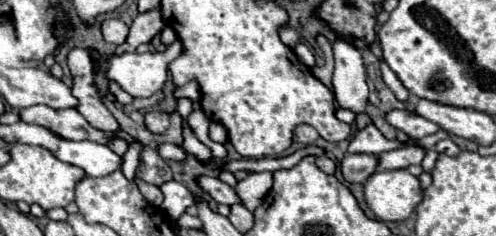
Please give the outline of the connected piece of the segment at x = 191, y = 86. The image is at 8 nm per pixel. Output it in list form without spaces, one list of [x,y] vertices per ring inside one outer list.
[[[190,81],[190,83],[182,85],[182,87],[178,87],[178,89],[176,89],[176,97],[180,97],[180,95],[190,97],[192,101],[196,101],[196,99],[200,97],[200,87],[198,87],[198,83],[196,83],[196,81]]]

